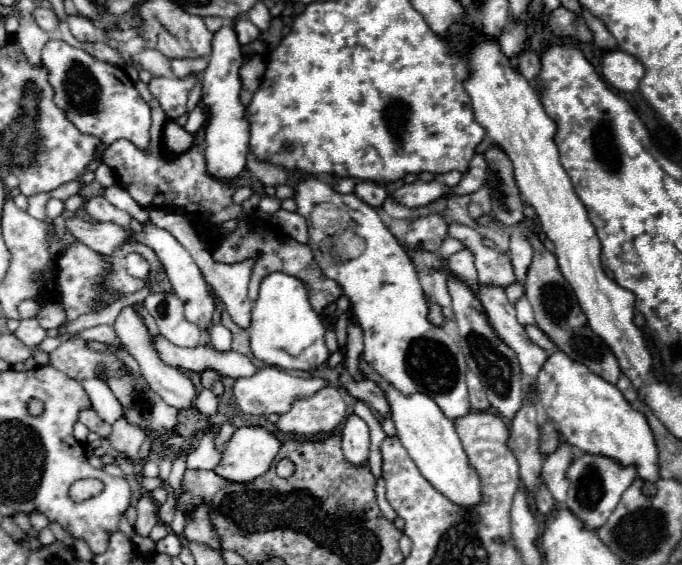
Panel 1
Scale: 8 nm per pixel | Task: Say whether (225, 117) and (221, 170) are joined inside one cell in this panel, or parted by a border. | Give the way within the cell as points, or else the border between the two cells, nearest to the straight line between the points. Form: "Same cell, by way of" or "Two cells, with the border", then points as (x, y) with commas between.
Same cell, by way of (229, 169)

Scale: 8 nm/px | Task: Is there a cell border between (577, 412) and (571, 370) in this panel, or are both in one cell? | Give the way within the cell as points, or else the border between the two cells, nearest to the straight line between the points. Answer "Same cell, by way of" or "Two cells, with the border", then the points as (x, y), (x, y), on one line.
Same cell, by way of (580, 391)

